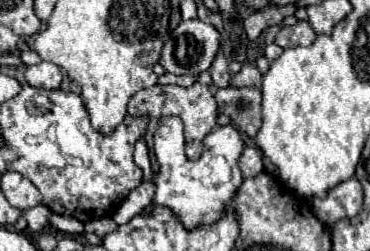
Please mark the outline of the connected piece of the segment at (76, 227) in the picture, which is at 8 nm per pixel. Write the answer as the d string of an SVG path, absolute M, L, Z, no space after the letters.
M52 215L50 225L60 229L60 231L64 231L64 233L82 233L84 231L84 225L78 219L64 217L64 215Z

